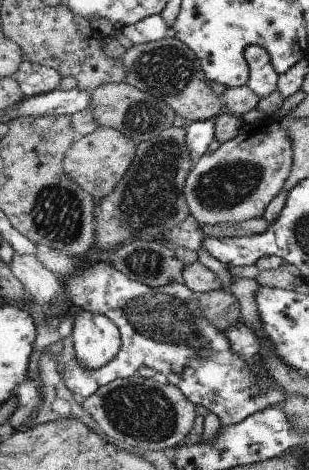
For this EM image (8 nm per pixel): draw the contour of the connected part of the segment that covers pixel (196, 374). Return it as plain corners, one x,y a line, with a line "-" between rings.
96,261
64,277
61,287
73,307
103,315
120,333
118,353
100,369
82,369
74,358
59,373
64,387
79,399
88,397
113,379
132,376
142,366
162,373
165,381
178,388
190,403
202,405
208,413
214,413
222,427
237,424
265,407
281,405
286,399
282,389
258,385
259,375
255,368
250,369
246,361
232,353
223,332
206,323
196,303
198,295
184,284
172,282
165,287
151,288
130,281
110,263

